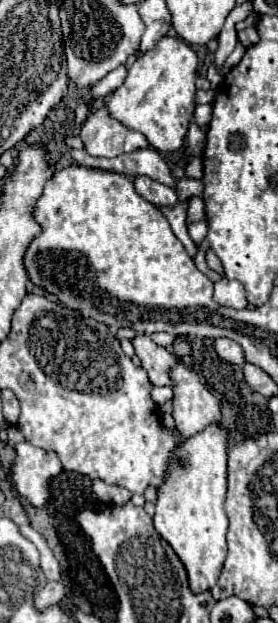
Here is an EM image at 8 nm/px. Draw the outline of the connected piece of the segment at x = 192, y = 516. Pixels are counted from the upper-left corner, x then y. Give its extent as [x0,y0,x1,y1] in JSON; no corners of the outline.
[154,426,228,594]

